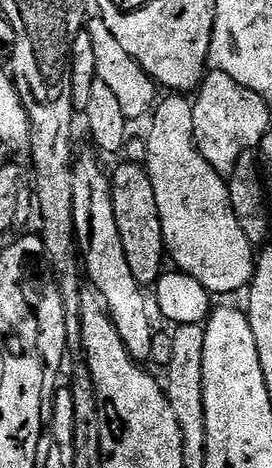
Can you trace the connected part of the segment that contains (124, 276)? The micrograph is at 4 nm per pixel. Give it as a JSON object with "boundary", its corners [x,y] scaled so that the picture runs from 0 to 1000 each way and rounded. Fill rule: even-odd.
{"boundary":[[[338,338],[276,348],[265,365],[272,385],[272,479],[287,543],[301,553],[301,577],[320,600],[353,618],[412,679],[463,752],[504,774],[540,776],[559,756],[559,679],[544,673],[551,645],[529,639],[533,622],[478,583],[478,562],[449,532],[449,504],[434,504],[434,476],[419,472],[412,393],[401,374]]]}

